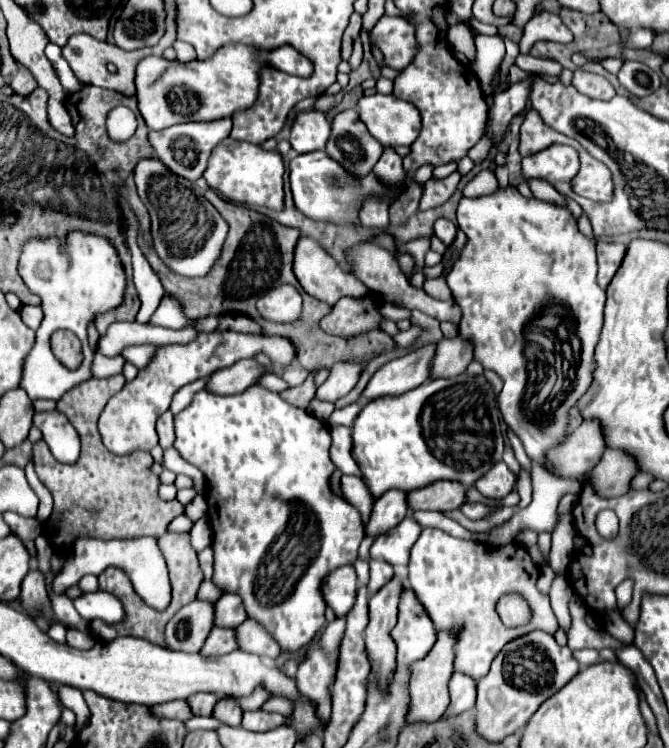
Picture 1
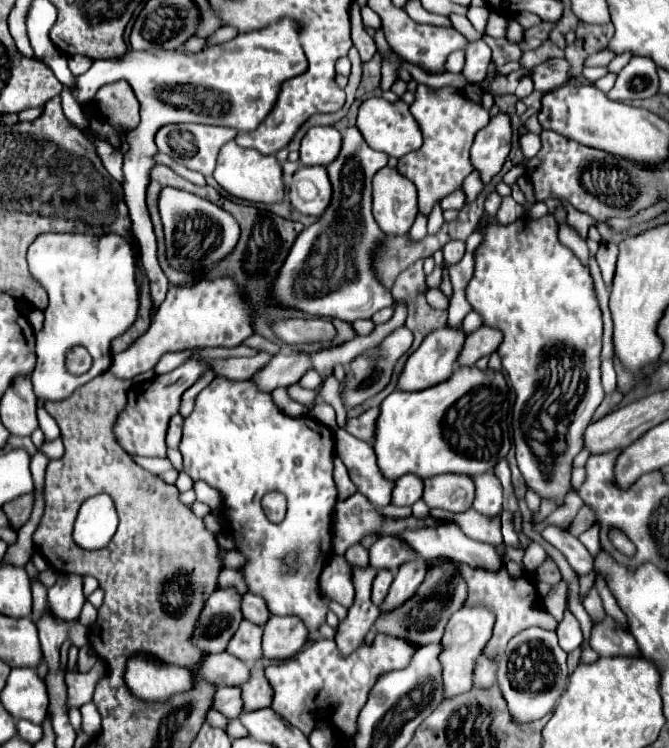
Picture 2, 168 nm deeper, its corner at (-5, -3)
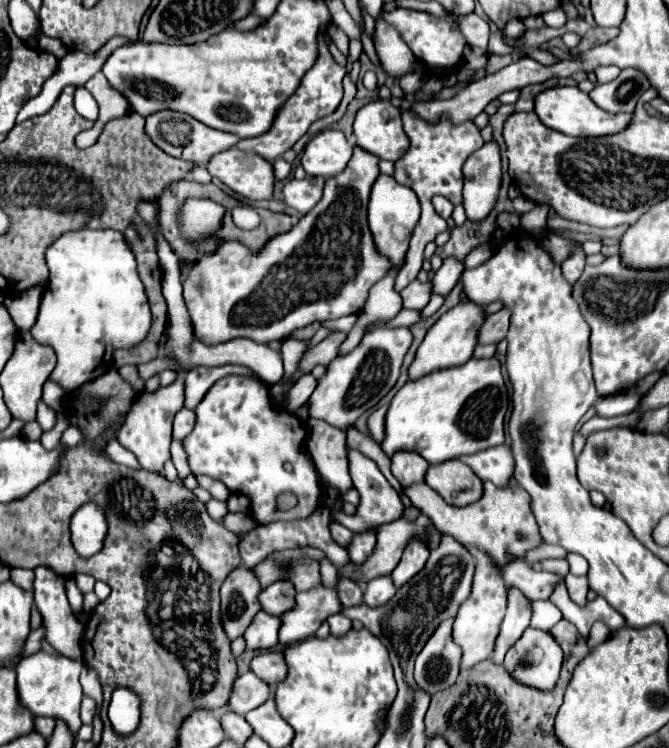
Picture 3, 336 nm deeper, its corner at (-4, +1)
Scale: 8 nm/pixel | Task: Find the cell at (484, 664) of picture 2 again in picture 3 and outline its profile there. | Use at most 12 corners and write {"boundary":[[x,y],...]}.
{"boundary":[[518,589],[508,593],[492,659],[506,651],[530,627],[530,599]]}

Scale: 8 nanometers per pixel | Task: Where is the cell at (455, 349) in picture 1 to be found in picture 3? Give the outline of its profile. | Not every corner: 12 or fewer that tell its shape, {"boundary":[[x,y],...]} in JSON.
{"boundary":[[510,311],[488,315],[478,343],[498,343],[510,327]]}

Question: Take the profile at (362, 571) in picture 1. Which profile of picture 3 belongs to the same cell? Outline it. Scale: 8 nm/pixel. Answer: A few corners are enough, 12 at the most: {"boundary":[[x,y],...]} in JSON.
{"boundary":[[330,523],[328,529],[338,545],[346,547],[352,533],[338,523]]}

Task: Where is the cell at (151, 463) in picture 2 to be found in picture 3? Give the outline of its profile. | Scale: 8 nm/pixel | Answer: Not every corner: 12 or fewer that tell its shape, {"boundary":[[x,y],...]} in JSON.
{"boundary":[[116,439],[106,445],[106,457],[128,467],[140,467],[136,457]]}

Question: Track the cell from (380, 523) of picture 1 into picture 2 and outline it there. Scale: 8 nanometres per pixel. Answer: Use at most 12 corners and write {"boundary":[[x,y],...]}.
{"boundary":[[415,475],[395,481],[391,505],[421,499],[423,481]]}

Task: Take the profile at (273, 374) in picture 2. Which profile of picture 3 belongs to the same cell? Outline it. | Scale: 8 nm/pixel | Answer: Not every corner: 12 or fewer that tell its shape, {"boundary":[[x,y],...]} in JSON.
{"boundary":[[330,333],[304,353],[298,369],[328,365],[338,355],[346,333]]}

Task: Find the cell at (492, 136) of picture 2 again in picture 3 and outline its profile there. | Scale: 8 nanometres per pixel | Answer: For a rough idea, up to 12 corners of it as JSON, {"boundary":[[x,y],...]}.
{"boundary":[[490,141],[464,163],[464,209],[488,217],[498,201],[500,149]]}

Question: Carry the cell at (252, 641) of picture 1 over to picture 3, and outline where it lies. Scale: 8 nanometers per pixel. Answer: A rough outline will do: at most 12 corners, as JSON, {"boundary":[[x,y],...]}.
{"boundary":[[318,585],[296,595],[282,615],[280,645],[316,635],[340,613],[336,587]]}

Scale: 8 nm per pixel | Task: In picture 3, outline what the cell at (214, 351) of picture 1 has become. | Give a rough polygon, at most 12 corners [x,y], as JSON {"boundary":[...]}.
{"boundary":[[184,375],[136,397],[116,441],[162,473]]}

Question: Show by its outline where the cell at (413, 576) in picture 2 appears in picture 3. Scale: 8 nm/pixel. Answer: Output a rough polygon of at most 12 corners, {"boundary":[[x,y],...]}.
{"boundary":[[412,537],[392,581],[402,587],[428,561],[428,545]]}

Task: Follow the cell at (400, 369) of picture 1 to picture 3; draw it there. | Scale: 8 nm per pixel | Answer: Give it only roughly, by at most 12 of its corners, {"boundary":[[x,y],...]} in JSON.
{"boundary":[[458,303],[430,327],[410,379],[464,365],[484,307]]}

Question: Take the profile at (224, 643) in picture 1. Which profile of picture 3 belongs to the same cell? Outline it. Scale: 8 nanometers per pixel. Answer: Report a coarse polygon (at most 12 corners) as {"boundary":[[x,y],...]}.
{"boundary":[[260,611],[246,629],[248,649],[270,649],[278,643],[280,617]]}

